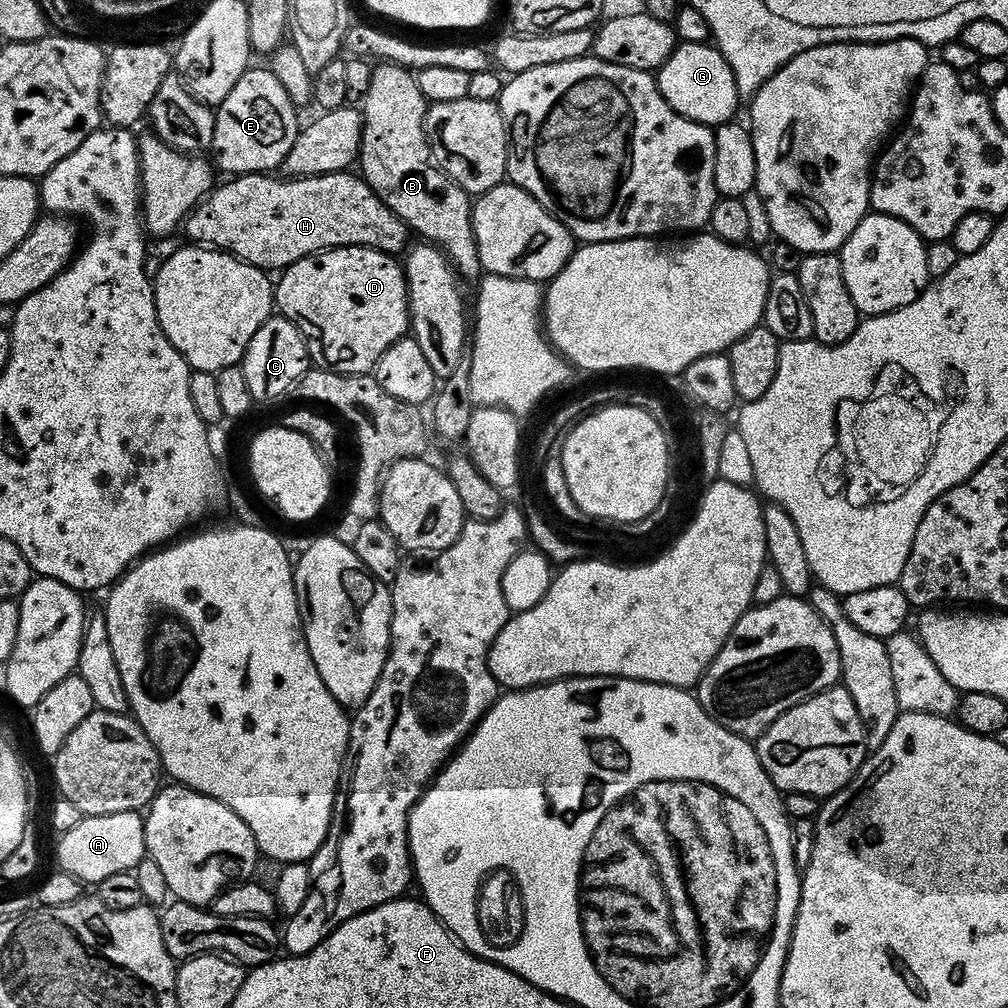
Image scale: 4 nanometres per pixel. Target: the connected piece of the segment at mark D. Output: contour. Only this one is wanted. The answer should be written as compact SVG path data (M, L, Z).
M358 246L325 248L323 252L298 258L279 276L280 281L277 279L274 284L275 307L279 315L302 330L311 363L317 368L331 368L333 372L345 374L371 373L378 358L382 358L394 342L405 339L409 331L408 283L401 261L395 255Z

